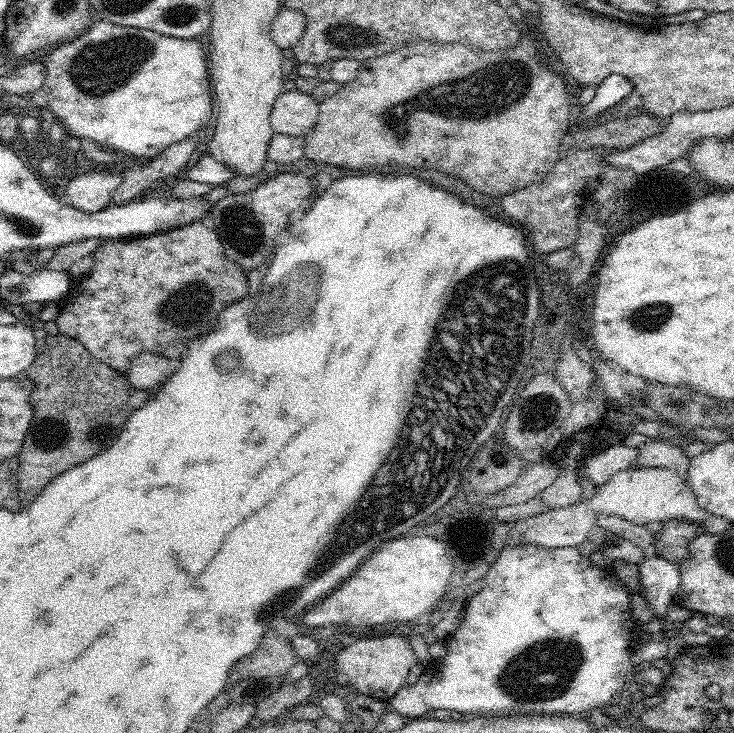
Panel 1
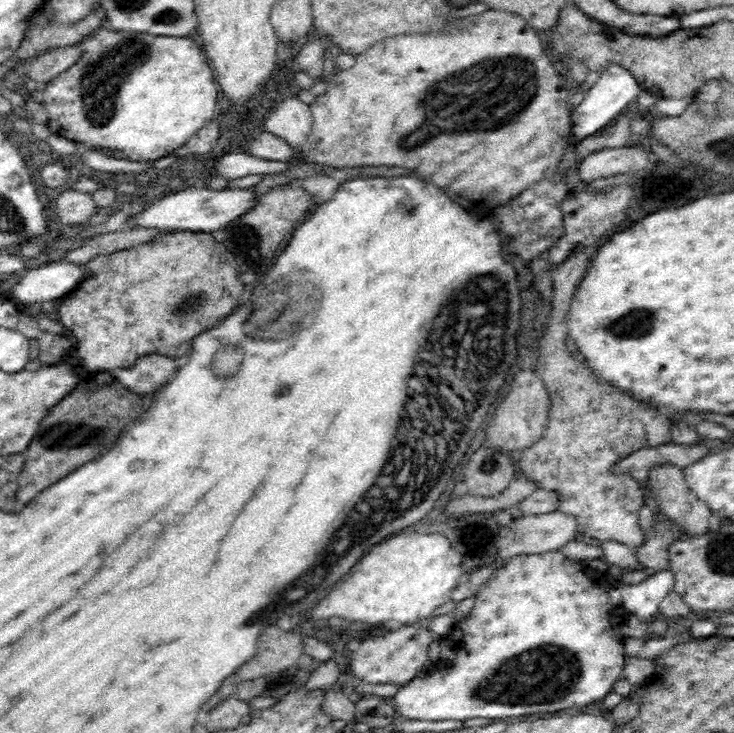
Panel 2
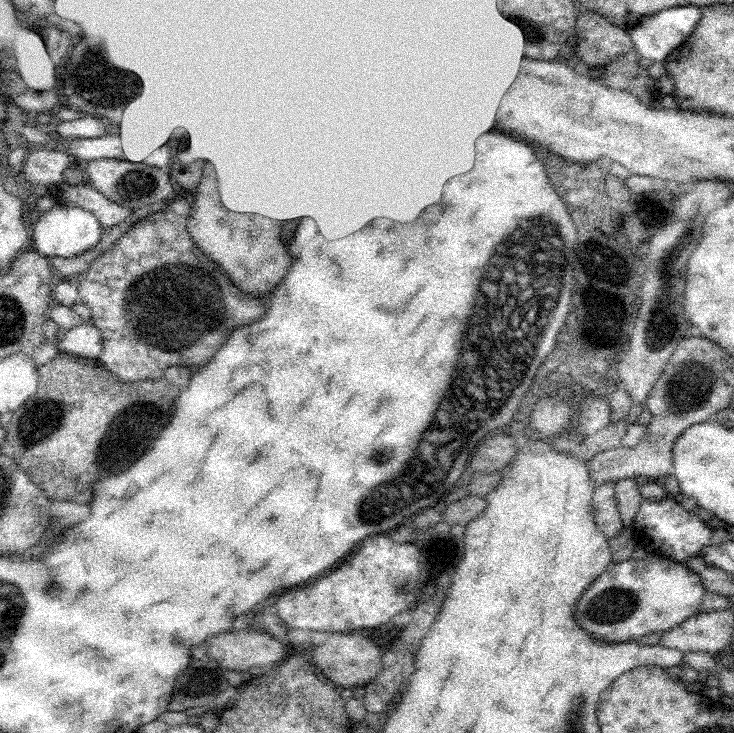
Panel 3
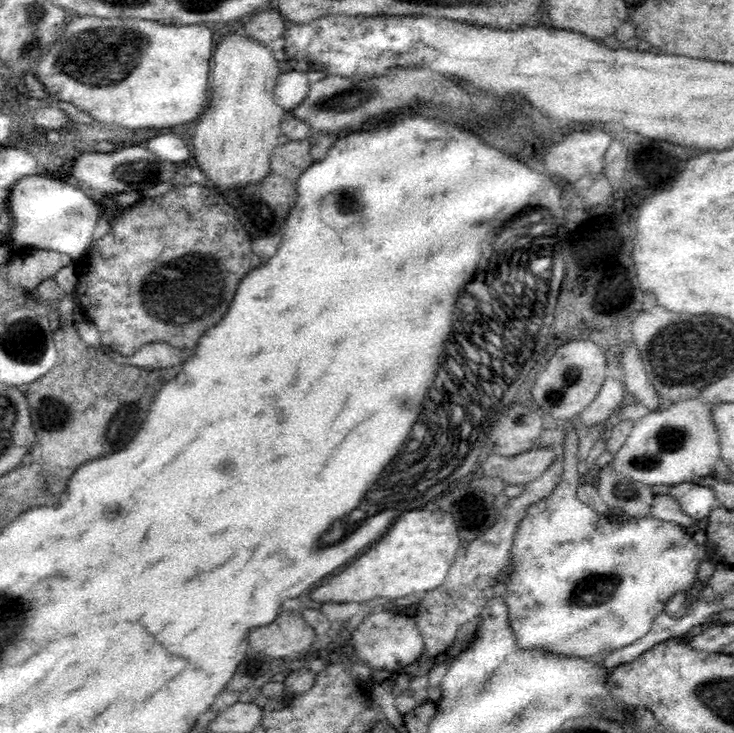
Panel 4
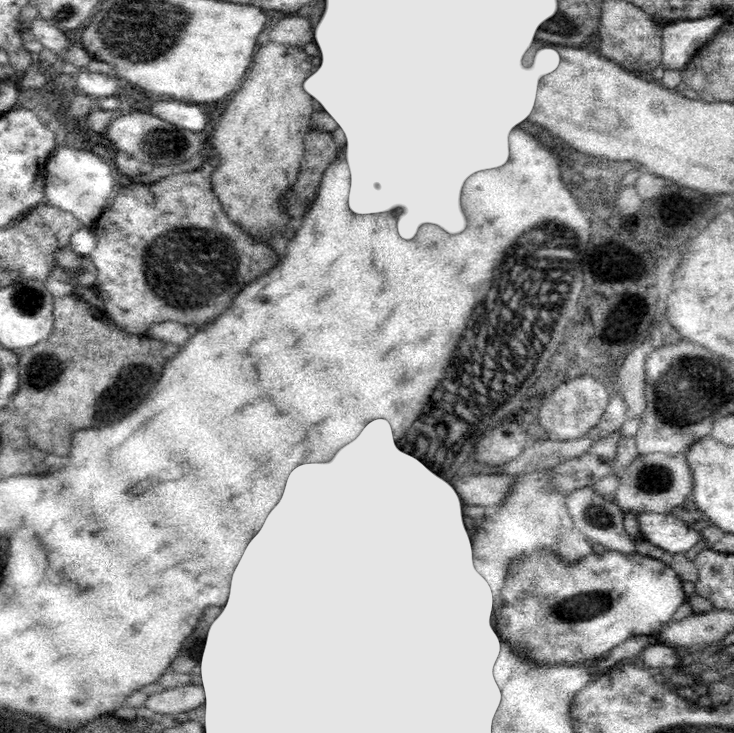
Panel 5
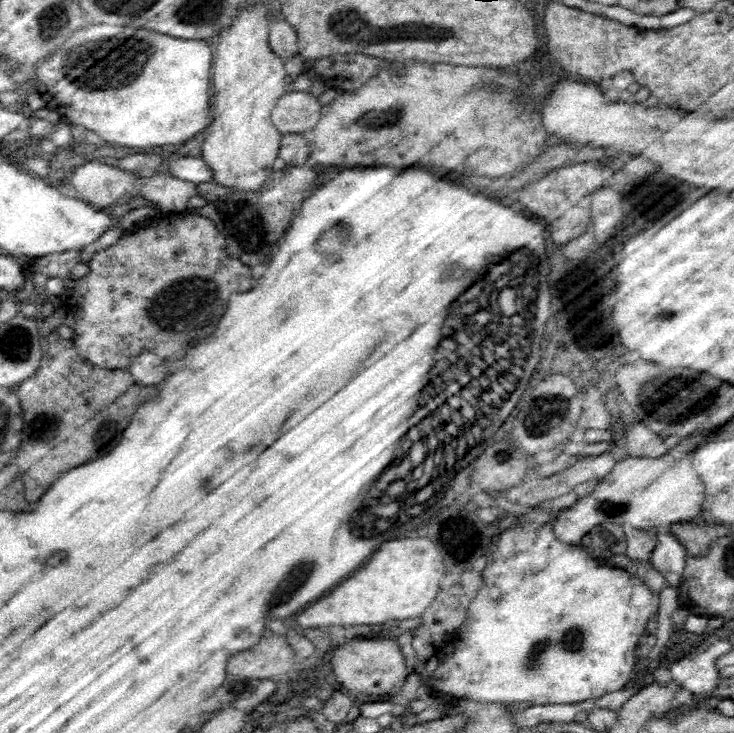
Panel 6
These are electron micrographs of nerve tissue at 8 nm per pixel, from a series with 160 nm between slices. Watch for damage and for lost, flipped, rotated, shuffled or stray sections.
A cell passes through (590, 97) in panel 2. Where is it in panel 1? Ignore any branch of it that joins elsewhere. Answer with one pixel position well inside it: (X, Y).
(613, 89)

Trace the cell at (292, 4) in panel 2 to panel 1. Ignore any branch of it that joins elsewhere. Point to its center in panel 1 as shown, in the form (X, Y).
(287, 28)

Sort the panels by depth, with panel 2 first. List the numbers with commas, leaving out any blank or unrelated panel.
2, 1, 6, 4, 5, 3

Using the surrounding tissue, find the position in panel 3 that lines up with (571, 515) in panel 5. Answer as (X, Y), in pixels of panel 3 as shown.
(575, 523)

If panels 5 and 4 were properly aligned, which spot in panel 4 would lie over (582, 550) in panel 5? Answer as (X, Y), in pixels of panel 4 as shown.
(607, 519)

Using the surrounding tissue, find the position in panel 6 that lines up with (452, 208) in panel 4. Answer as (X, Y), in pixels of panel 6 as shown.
(450, 238)

